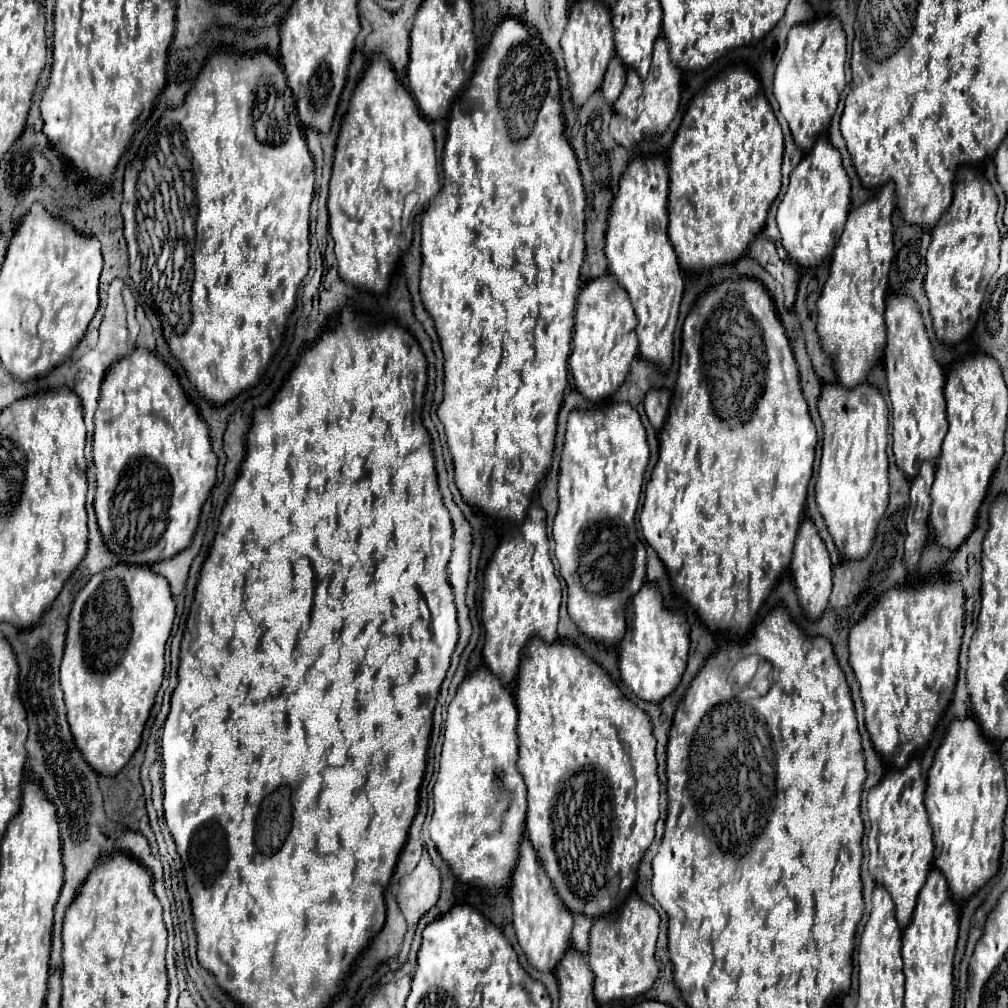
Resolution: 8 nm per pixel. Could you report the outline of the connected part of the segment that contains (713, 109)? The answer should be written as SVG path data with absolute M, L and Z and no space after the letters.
M738 65L738 67L730 67L726 69L722 75L718 75L714 81L710 81L710 85L706 89L702 89L698 95L694 95L694 99L690 101L682 123L678 127L678 133L674 137L674 143L670 147L670 185L668 185L668 237L670 243L678 255L678 263L682 269L692 269L692 271L700 271L700 269L708 269L708 267L716 267L716 265L726 265L730 261L736 261L738 257L744 255L744 251L748 249L748 245L758 237L758 233L764 229L766 223L766 215L770 205L774 203L776 195L780 193L780 185L782 185L782 153L784 153L784 137L778 125L778 119L764 95L764 89L758 81L758 77Z

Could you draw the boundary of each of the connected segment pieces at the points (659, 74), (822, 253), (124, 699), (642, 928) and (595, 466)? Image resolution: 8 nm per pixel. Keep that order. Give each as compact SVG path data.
M660 35L654 43L652 51L652 65L648 71L648 77L642 79L634 69L628 71L626 85L618 97L618 101L612 105L612 121L610 121L610 135L616 143L630 147L632 143L640 141L642 137L652 137L664 133L664 129L670 125L670 121L676 115L678 101L680 101L680 69L672 65L668 57L668 43Z
M820 137L802 161L790 173L788 191L778 207L778 231L788 257L804 267L820 265L834 249L836 237L844 229L844 221L850 211L850 179L844 171L840 153Z
M116 565L94 575L76 595L68 615L66 649L60 667L60 687L66 701L68 723L84 761L100 775L120 771L138 749L144 723L154 705L164 673L164 651L172 631L176 603L168 581L146 565Z
M632 893L618 913L606 915L606 923L594 923L590 931L588 963L594 973L594 997L598 1003L636 997L652 989L654 979L658 977L658 965L654 959L658 933L660 917L638 893Z
M612 403L608 407L598 407L598 409L572 409L570 411L568 423L566 423L566 439L564 439L564 449L562 449L562 461L560 461L560 469L558 469L558 515L556 515L554 527L552 527L552 535L554 535L554 541L556 541L556 559L560 563L560 575L566 581L566 587L568 587L568 615L570 615L570 619L578 625L578 629L586 637L590 637L592 641L602 641L610 647L618 645L620 639L624 637L626 623L624 623L622 609L640 591L640 587L644 585L644 577L646 577L646 549L644 549L642 541L638 539L634 515L636 515L636 507L638 507L648 459L650 459L650 447L648 447L646 431L644 431L644 425L642 425L642 419L640 419L636 407L632 407L630 403Z

